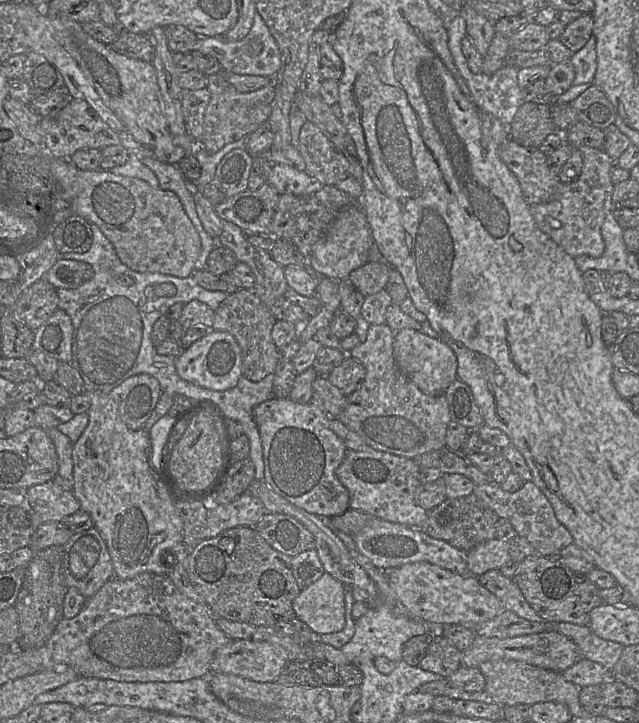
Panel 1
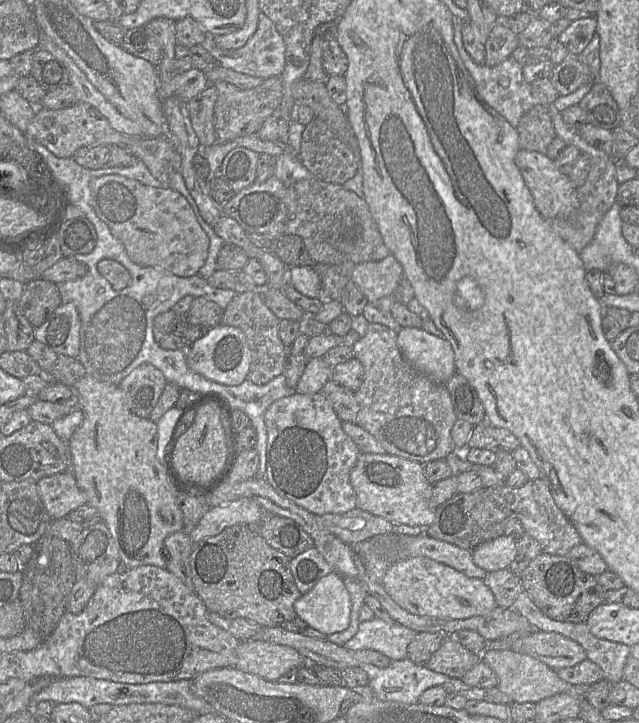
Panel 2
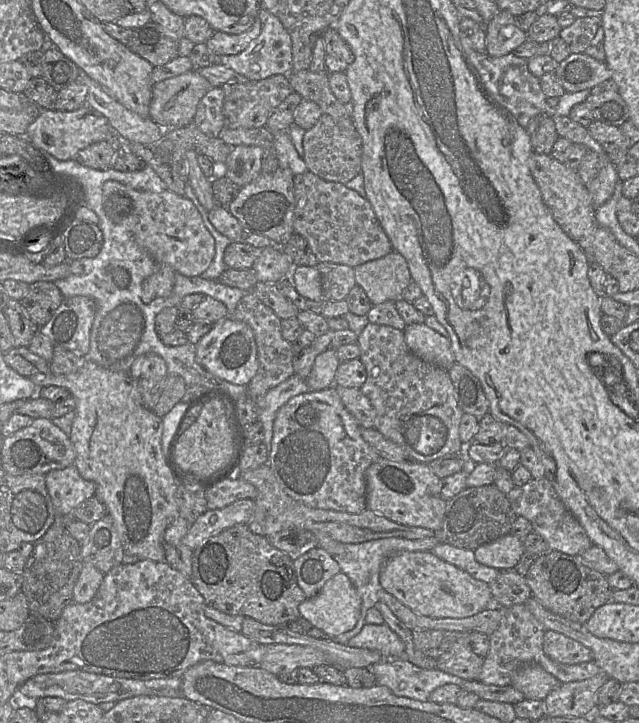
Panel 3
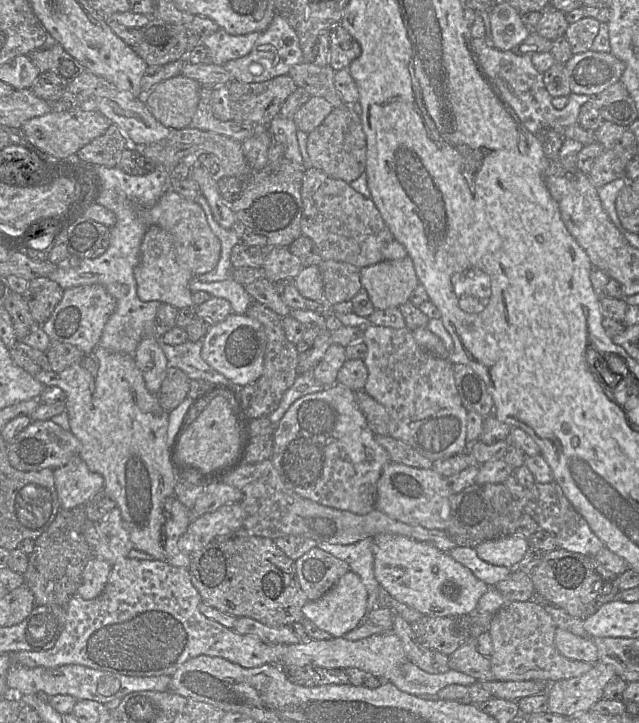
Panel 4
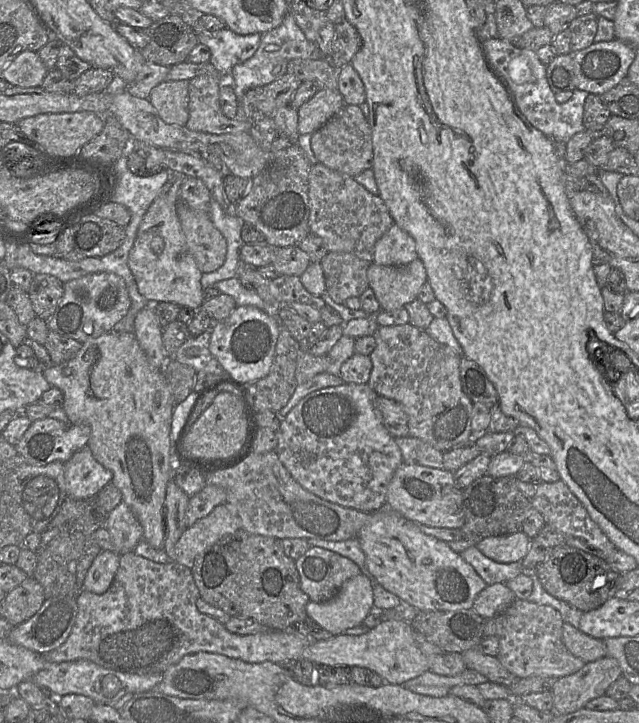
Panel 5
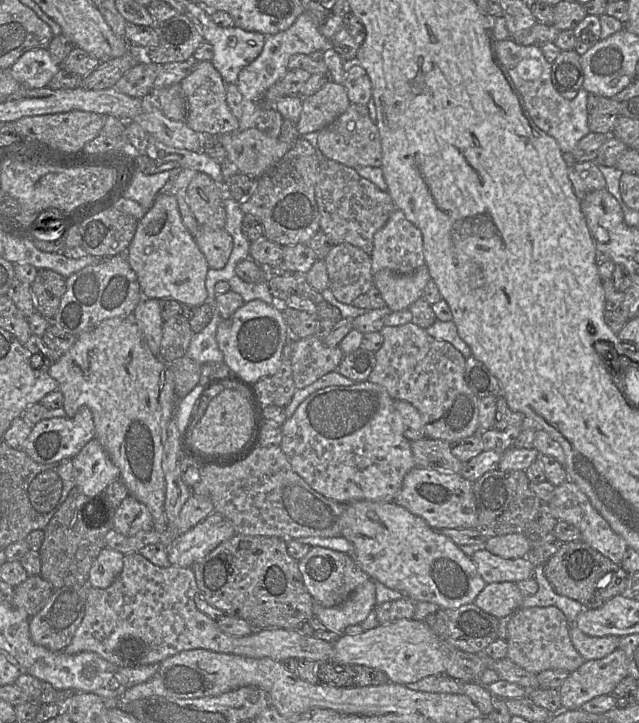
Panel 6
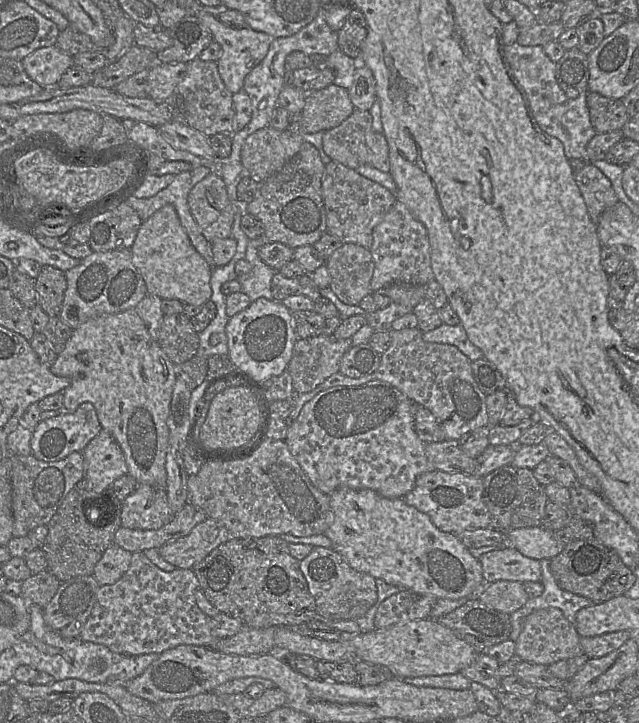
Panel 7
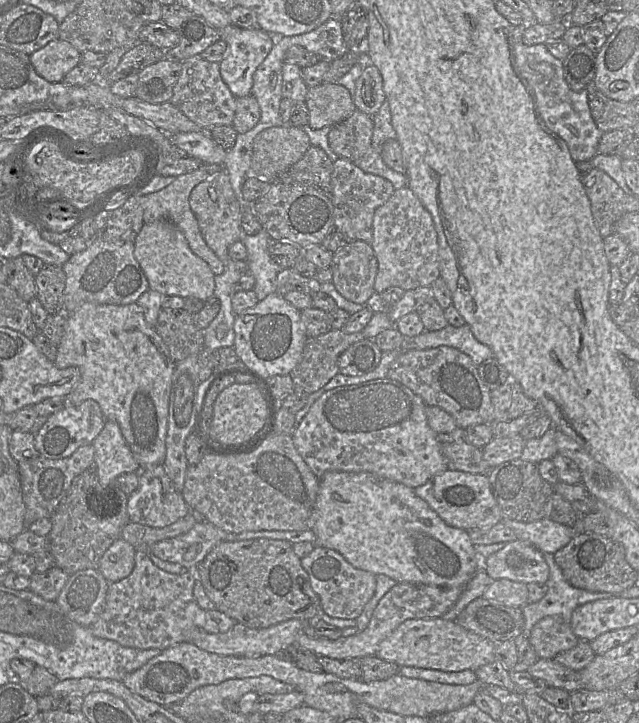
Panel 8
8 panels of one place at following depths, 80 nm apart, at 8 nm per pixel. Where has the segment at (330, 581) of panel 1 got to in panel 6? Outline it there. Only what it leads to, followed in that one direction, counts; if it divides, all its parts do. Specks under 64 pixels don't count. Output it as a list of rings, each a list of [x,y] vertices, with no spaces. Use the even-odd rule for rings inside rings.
[[[370,578],[340,605],[325,608],[314,603],[313,613],[328,630],[343,634],[346,627],[361,624],[376,607],[374,580]]]

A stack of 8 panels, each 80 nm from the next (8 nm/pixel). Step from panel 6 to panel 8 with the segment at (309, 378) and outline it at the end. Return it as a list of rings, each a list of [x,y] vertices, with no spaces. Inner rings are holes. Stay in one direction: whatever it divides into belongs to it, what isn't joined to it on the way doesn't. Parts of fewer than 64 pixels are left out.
[[[341,329],[307,338],[301,361],[289,374],[294,386],[308,394],[324,387],[339,373],[339,356],[363,339],[362,332],[347,334]]]

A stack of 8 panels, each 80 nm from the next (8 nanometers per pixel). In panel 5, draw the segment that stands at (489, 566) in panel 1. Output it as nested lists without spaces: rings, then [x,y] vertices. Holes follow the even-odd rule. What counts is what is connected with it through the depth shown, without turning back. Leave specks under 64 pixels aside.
[[[522,531],[483,539],[477,548],[498,563],[520,562],[527,555],[531,539]]]

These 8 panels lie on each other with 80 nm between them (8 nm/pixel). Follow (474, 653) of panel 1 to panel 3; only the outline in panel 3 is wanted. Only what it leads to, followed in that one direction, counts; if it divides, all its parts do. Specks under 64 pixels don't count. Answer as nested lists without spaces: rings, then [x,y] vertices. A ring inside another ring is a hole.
[[[546,630],[544,634],[543,651],[550,659],[562,664],[593,661],[593,654],[589,648],[552,630]]]

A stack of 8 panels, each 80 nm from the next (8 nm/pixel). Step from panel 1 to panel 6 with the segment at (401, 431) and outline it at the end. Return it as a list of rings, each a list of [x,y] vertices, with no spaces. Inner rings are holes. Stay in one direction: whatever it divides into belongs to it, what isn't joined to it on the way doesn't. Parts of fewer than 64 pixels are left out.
[[[412,322],[402,326],[384,326],[379,332],[383,336],[383,344],[375,353],[376,364],[368,381],[384,387],[394,400],[411,403],[422,417],[425,438],[447,441],[452,446],[457,440],[480,433],[479,398],[465,382],[465,357],[449,342],[434,339]]]

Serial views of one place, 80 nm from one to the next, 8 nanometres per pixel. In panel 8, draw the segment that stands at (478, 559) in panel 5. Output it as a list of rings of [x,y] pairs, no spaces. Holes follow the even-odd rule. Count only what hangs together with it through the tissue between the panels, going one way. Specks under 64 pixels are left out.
[[[512,541],[491,554],[481,563],[494,580],[509,579],[524,584],[545,584],[549,578],[549,567],[544,554],[523,541]]]

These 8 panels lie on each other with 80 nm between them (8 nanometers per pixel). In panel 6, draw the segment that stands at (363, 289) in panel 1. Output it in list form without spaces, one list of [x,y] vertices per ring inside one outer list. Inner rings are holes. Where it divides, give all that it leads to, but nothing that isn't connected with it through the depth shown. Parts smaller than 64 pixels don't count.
[[[424,264],[410,274],[398,274],[384,269],[373,275],[373,285],[381,293],[386,307],[392,312],[409,310],[409,307],[422,298],[424,289],[431,279],[428,267]]]

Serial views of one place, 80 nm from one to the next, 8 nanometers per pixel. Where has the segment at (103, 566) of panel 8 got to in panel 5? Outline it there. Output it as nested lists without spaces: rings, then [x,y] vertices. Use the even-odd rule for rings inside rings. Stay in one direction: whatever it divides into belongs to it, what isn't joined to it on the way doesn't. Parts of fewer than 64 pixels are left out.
[[[102,550],[93,560],[83,583],[83,590],[102,594],[111,586],[119,567],[120,554]]]

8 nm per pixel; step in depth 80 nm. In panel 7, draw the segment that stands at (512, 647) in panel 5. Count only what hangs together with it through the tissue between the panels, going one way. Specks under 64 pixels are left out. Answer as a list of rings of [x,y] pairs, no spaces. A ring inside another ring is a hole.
[[[549,607],[535,610],[524,621],[519,637],[515,641],[515,656],[522,661],[549,666],[559,660],[583,654],[580,635],[558,608]]]

